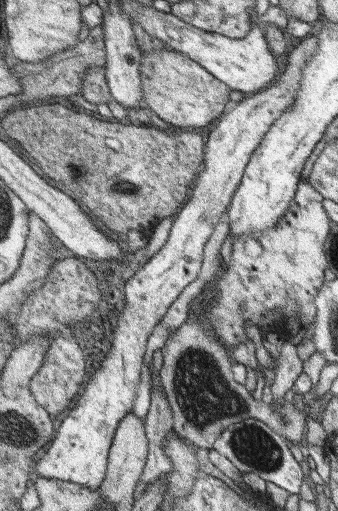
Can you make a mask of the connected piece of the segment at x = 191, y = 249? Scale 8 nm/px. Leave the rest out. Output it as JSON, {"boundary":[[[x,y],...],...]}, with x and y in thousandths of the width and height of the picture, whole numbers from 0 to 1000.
{"boundary":[[[926,68],[888,76],[885,86],[858,94],[840,112],[825,159],[814,166],[790,168],[790,174],[766,176],[766,182],[722,186],[725,194],[648,227],[636,249],[612,260],[609,327],[577,362],[577,382],[515,421],[482,483],[370,550],[361,569],[367,603],[358,605],[343,640],[334,642],[325,687],[299,720],[278,728],[222,798],[180,826],[151,871],[121,888],[104,914],[115,935],[204,941],[263,957],[299,953],[317,928],[340,838],[352,822],[388,804],[399,781],[429,663],[441,648],[453,648],[476,616],[494,609],[506,589],[530,577],[530,569],[583,542],[601,479],[630,452],[618,444],[648,432],[654,417],[678,401],[678,391],[713,352],[719,329],[737,317],[737,301],[754,294],[760,282],[775,280],[790,250],[873,202],[885,172],[893,170],[893,135],[905,131],[908,114],[938,92],[938,72]]]}

